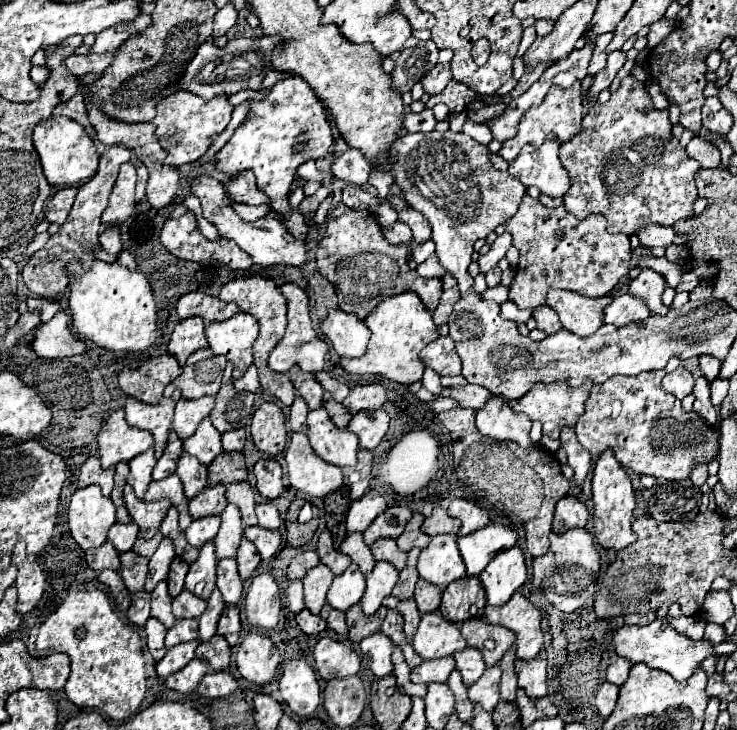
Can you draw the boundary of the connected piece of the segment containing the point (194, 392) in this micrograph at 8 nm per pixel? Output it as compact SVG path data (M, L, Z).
M210 348L196 350L186 360L182 374L166 386L164 396L172 396L174 390L180 390L184 398L198 398L198 396L214 396L220 388L220 380L224 374L226 358L222 354L214 354Z

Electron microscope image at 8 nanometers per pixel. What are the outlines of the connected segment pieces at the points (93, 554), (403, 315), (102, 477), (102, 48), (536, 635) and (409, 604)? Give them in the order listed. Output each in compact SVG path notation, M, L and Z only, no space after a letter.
M104 542L102 546L98 546L94 550L88 550L86 552L86 562L92 570L104 570L104 568L118 570L120 568L118 552L114 550L114 546L110 542Z
M404 292L392 298L384 298L364 322L372 330L368 350L360 358L342 358L342 368L350 374L380 374L398 384L412 384L422 380L426 366L420 360L420 350L440 334L438 326L432 322L432 312L426 310L418 294Z
M90 456L82 468L80 468L80 478L78 478L78 488L84 488L84 486L90 486L90 484L98 484L102 488L102 494L110 496L112 492L112 476L114 476L114 468L110 470L104 470L100 466L100 460L96 456Z
M142 14L142 18L138 18L138 20L132 22L132 24L122 24L120 28L100 32L100 34L96 36L94 46L92 46L92 52L112 52L112 50L120 48L120 44L122 44L124 40L128 40L130 34L148 28L150 22L152 22L152 18L150 18L148 14Z
M516 592L506 606L486 606L484 618L516 634L516 654L520 660L530 660L542 650L540 612L520 592Z
M388 596L384 598L382 606L386 608L394 608L398 610L402 616L404 616L404 634L406 638L410 640L418 628L418 622L420 622L420 612L416 608L416 602L414 600L406 600L406 602L398 602L394 596Z

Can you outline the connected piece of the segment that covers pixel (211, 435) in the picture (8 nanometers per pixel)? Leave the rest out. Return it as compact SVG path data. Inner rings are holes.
M204 418L198 426L198 430L184 440L184 450L192 456L196 456L202 464L210 464L220 452L222 452L222 444L220 444L220 432L212 426L210 418Z

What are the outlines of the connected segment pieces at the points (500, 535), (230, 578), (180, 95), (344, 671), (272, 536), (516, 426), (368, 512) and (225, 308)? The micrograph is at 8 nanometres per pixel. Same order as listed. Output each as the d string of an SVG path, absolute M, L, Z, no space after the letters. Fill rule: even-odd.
M490 524L482 530L476 530L474 534L460 536L458 550L466 564L466 572L470 576L478 576L496 554L512 548L516 540L518 532L504 524Z
M234 558L218 560L216 586L220 588L226 604L236 604L240 600L240 596L242 596L242 578L238 576Z
M180 90L162 98L156 110L158 114L152 120L152 124L156 126L156 136L160 140L160 146L168 150L166 164L170 166L182 166L200 160L212 146L214 138L228 126L232 114L232 106L228 104L226 94L220 94L212 100L204 100L198 94L190 94L188 90Z
M320 638L314 646L314 660L316 670L320 678L332 680L332 678L346 678L360 670L360 658L358 654L342 642L336 642L334 638Z
M246 526L244 536L258 548L262 558L272 558L280 550L280 530L266 530L260 526Z
M488 400L486 406L476 412L476 428L482 436L494 440L510 440L522 450L546 450L542 444L532 442L530 426L530 418L516 414L502 400Z
M366 492L360 500L354 500L350 504L350 510L346 516L348 532L364 532L370 526L370 522L378 514L382 514L386 508L388 508L388 504L380 494Z
M188 292L178 300L176 310L182 320L188 316L200 316L206 318L206 322L218 322L234 316L234 312L238 312L238 306L234 306L232 302L222 302L202 292Z

